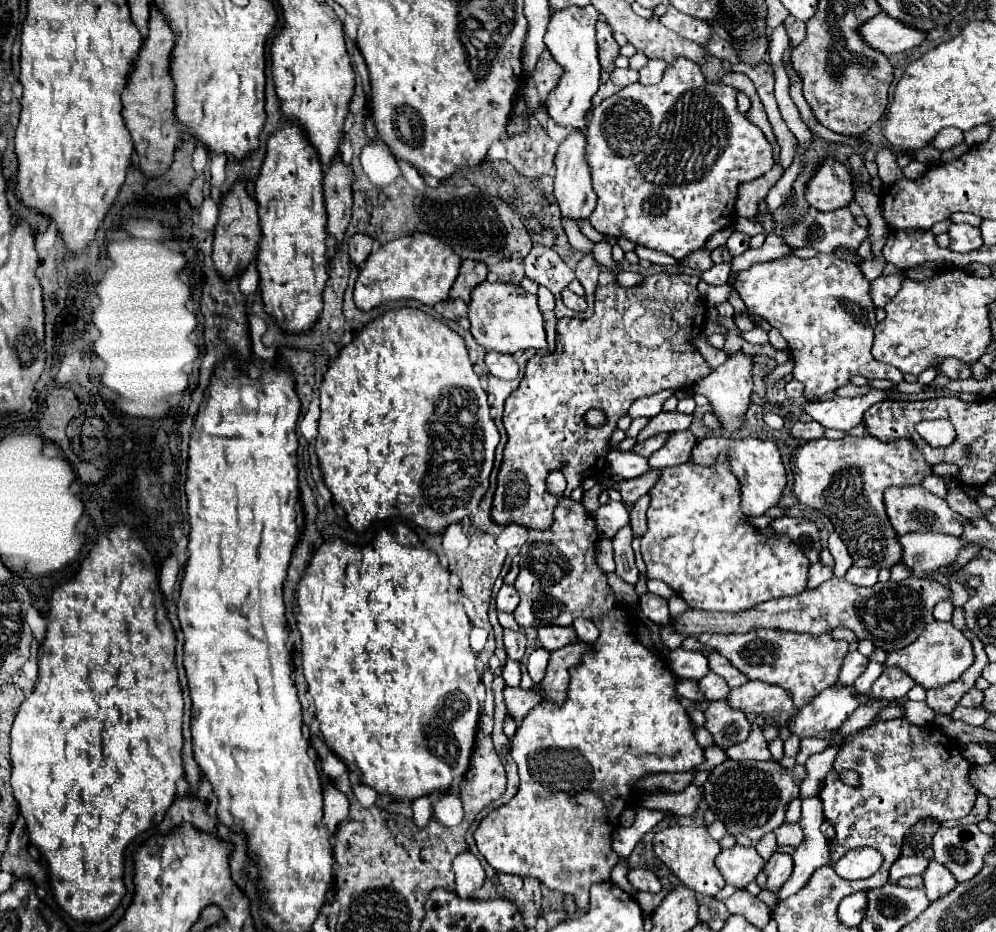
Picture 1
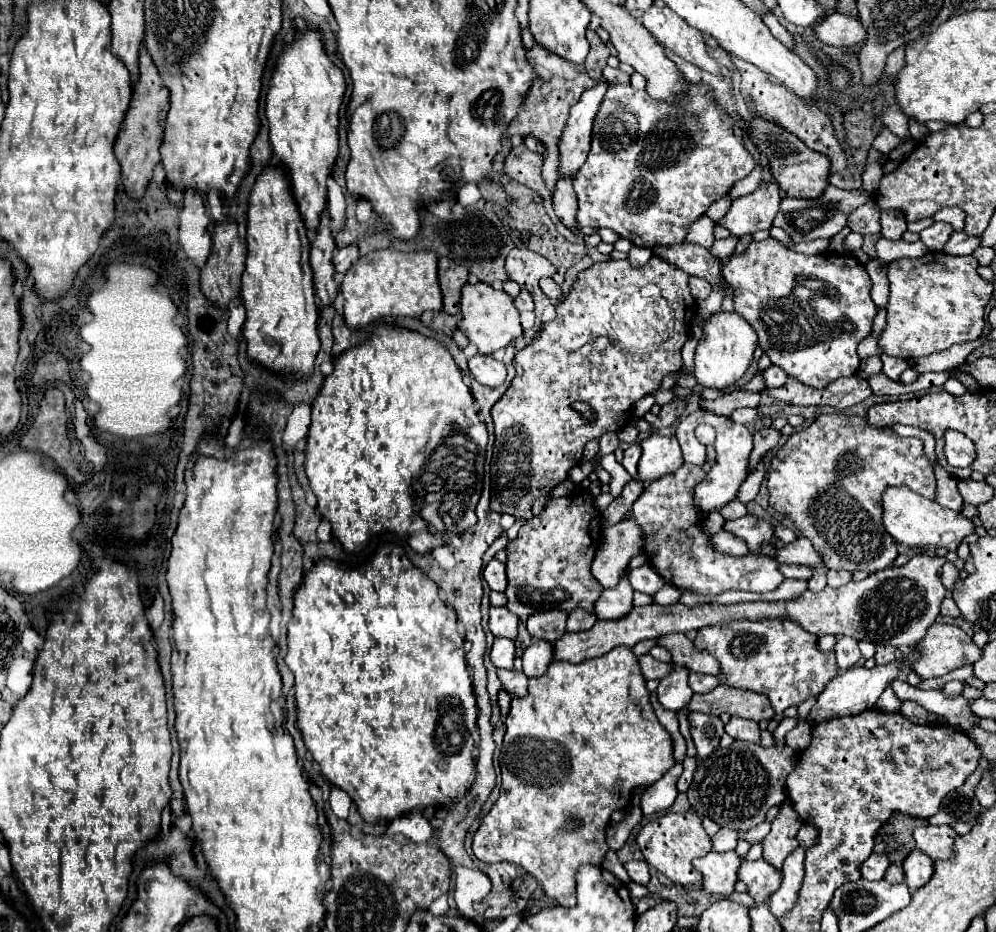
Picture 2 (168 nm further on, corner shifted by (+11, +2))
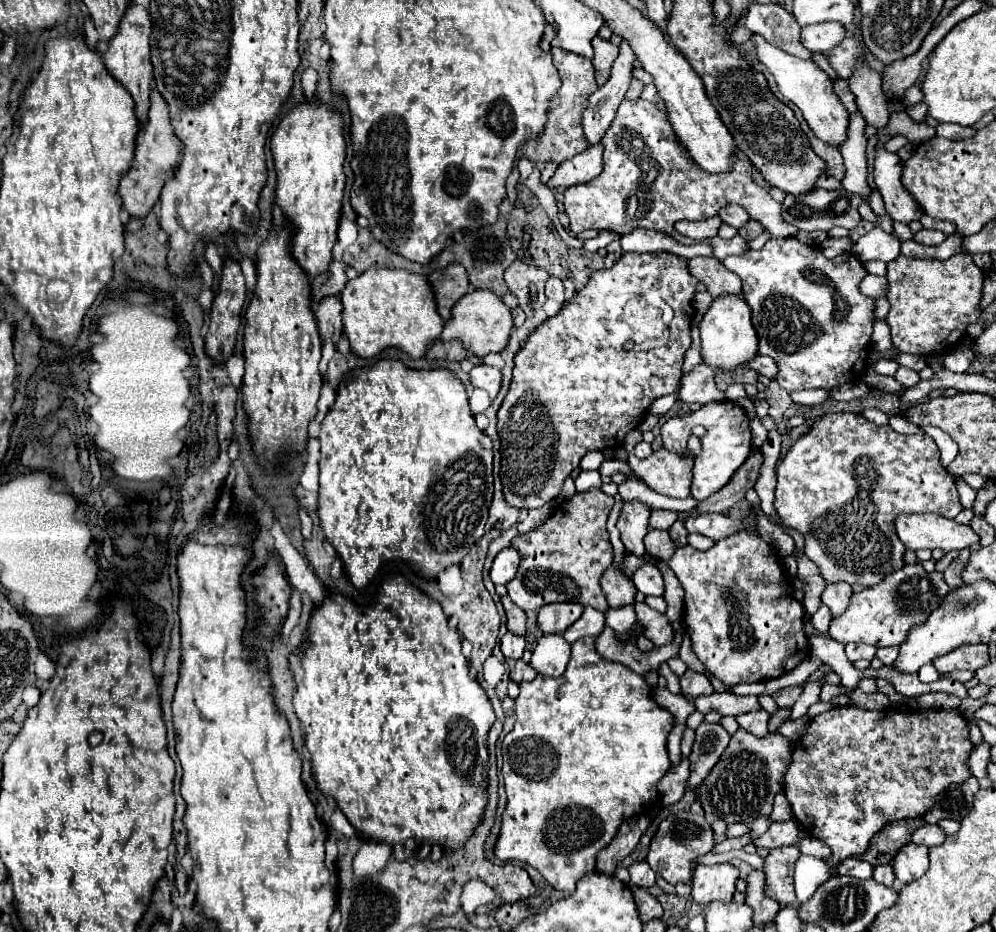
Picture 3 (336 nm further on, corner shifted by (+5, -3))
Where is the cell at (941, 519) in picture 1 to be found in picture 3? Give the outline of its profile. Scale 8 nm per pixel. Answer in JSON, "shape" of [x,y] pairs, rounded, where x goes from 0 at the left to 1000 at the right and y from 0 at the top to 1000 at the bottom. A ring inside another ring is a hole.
{"shape":[[[905,552],[899,556],[899,569],[913,590],[945,588],[947,592],[953,592],[967,590],[983,582],[983,575],[975,564],[961,562],[945,552]]]}

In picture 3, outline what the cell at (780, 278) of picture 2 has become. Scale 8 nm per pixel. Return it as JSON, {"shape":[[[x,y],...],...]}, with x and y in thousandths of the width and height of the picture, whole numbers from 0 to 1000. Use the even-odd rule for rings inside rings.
{"shape":[[[774,255],[764,268],[754,268],[744,275],[730,275],[726,283],[746,303],[746,320],[756,335],[762,378],[780,388],[780,410],[784,416],[790,421],[816,416],[836,418],[844,412],[860,408],[866,401],[879,345],[879,322],[862,311],[862,303],[870,296],[870,290],[860,275],[844,273],[830,279],[822,266],[802,262],[798,255]]]}

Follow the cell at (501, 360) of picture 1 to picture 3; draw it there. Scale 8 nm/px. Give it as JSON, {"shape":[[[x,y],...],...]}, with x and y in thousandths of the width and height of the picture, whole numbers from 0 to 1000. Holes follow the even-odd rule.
{"shape":[[[481,391],[481,393],[475,393],[471,403],[473,403],[473,412],[477,416],[489,418],[493,429],[499,425],[501,416],[503,416],[503,397],[501,395],[495,395],[495,393],[489,393],[489,391]]]}

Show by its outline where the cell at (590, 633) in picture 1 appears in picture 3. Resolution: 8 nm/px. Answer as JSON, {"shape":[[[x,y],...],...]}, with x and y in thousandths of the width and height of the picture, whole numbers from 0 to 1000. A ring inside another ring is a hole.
{"shape":[[[589,650],[587,657],[585,657],[585,661],[577,670],[573,670],[569,674],[569,678],[565,680],[565,685],[575,691],[577,687],[581,687],[585,682],[595,682],[595,685],[601,682],[605,674],[607,674],[607,659],[601,657],[601,655],[595,655],[593,650]]]}

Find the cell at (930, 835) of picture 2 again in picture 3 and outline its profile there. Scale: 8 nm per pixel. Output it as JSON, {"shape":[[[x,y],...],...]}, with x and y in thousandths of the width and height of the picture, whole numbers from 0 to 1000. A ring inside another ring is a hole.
{"shape":[[[929,884],[929,886],[925,886],[923,891],[919,891],[919,895],[917,895],[917,906],[935,910],[935,908],[941,908],[941,906],[949,903],[949,899],[951,899],[951,895],[949,895],[943,886]]]}

